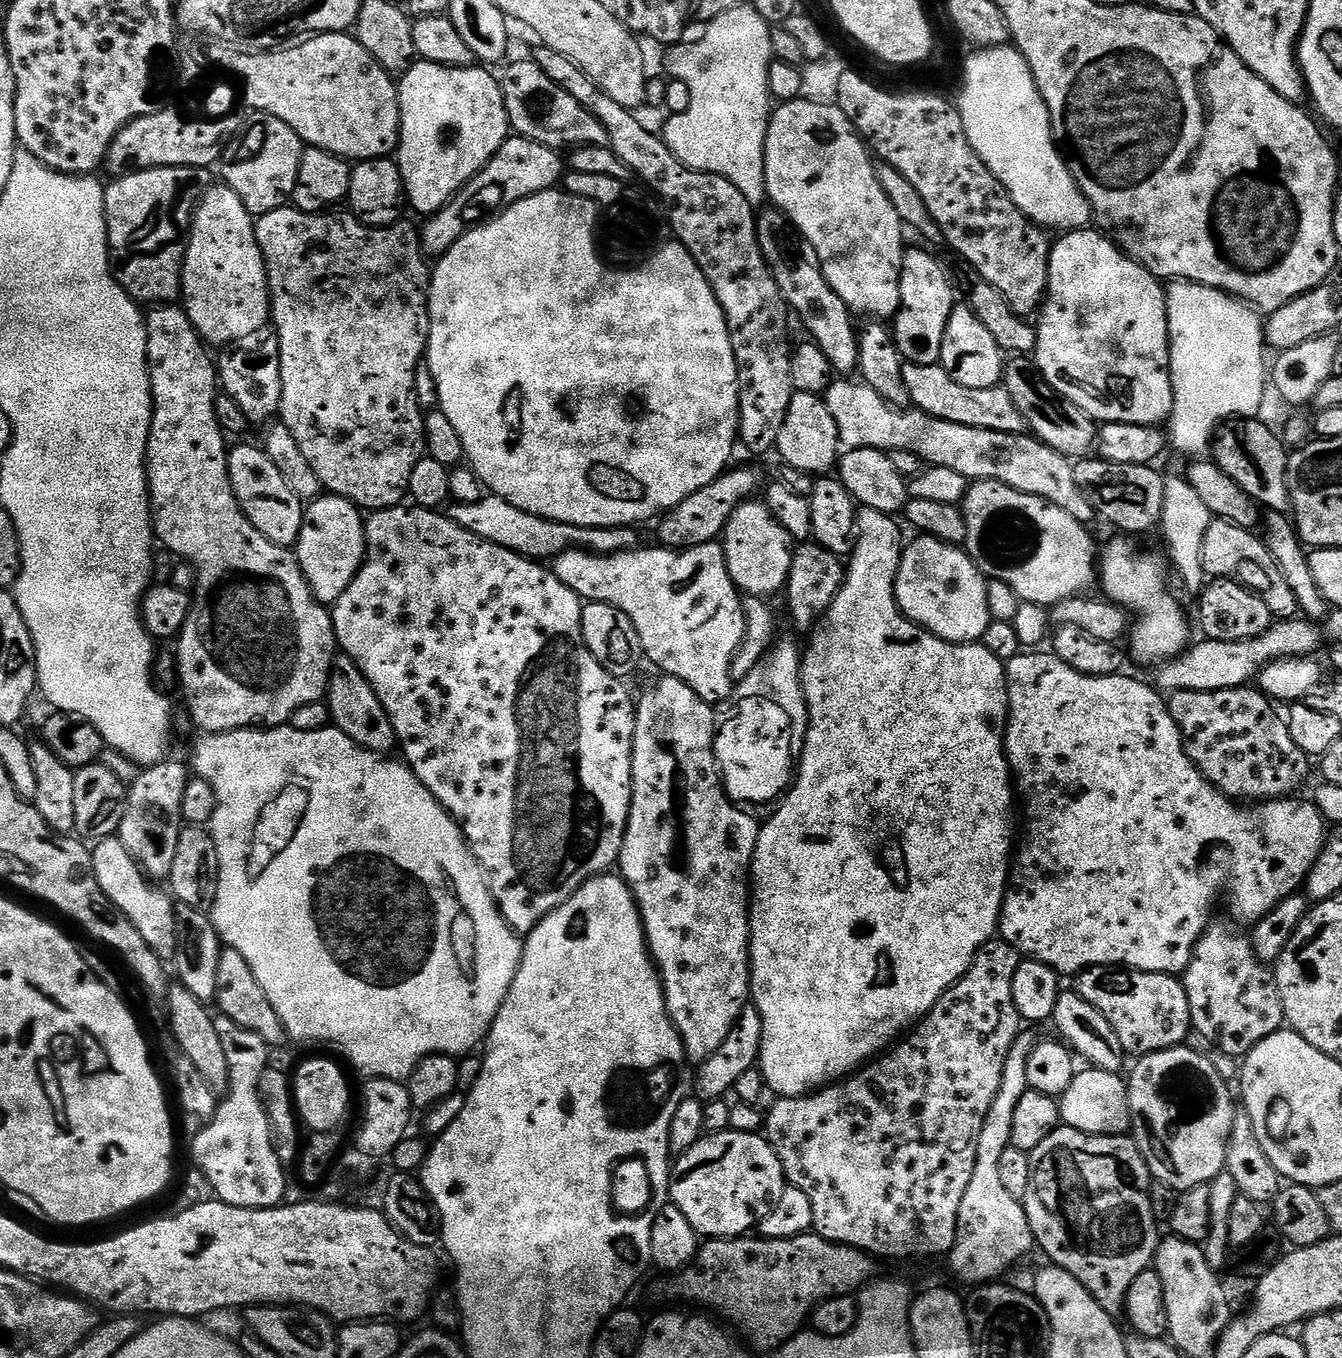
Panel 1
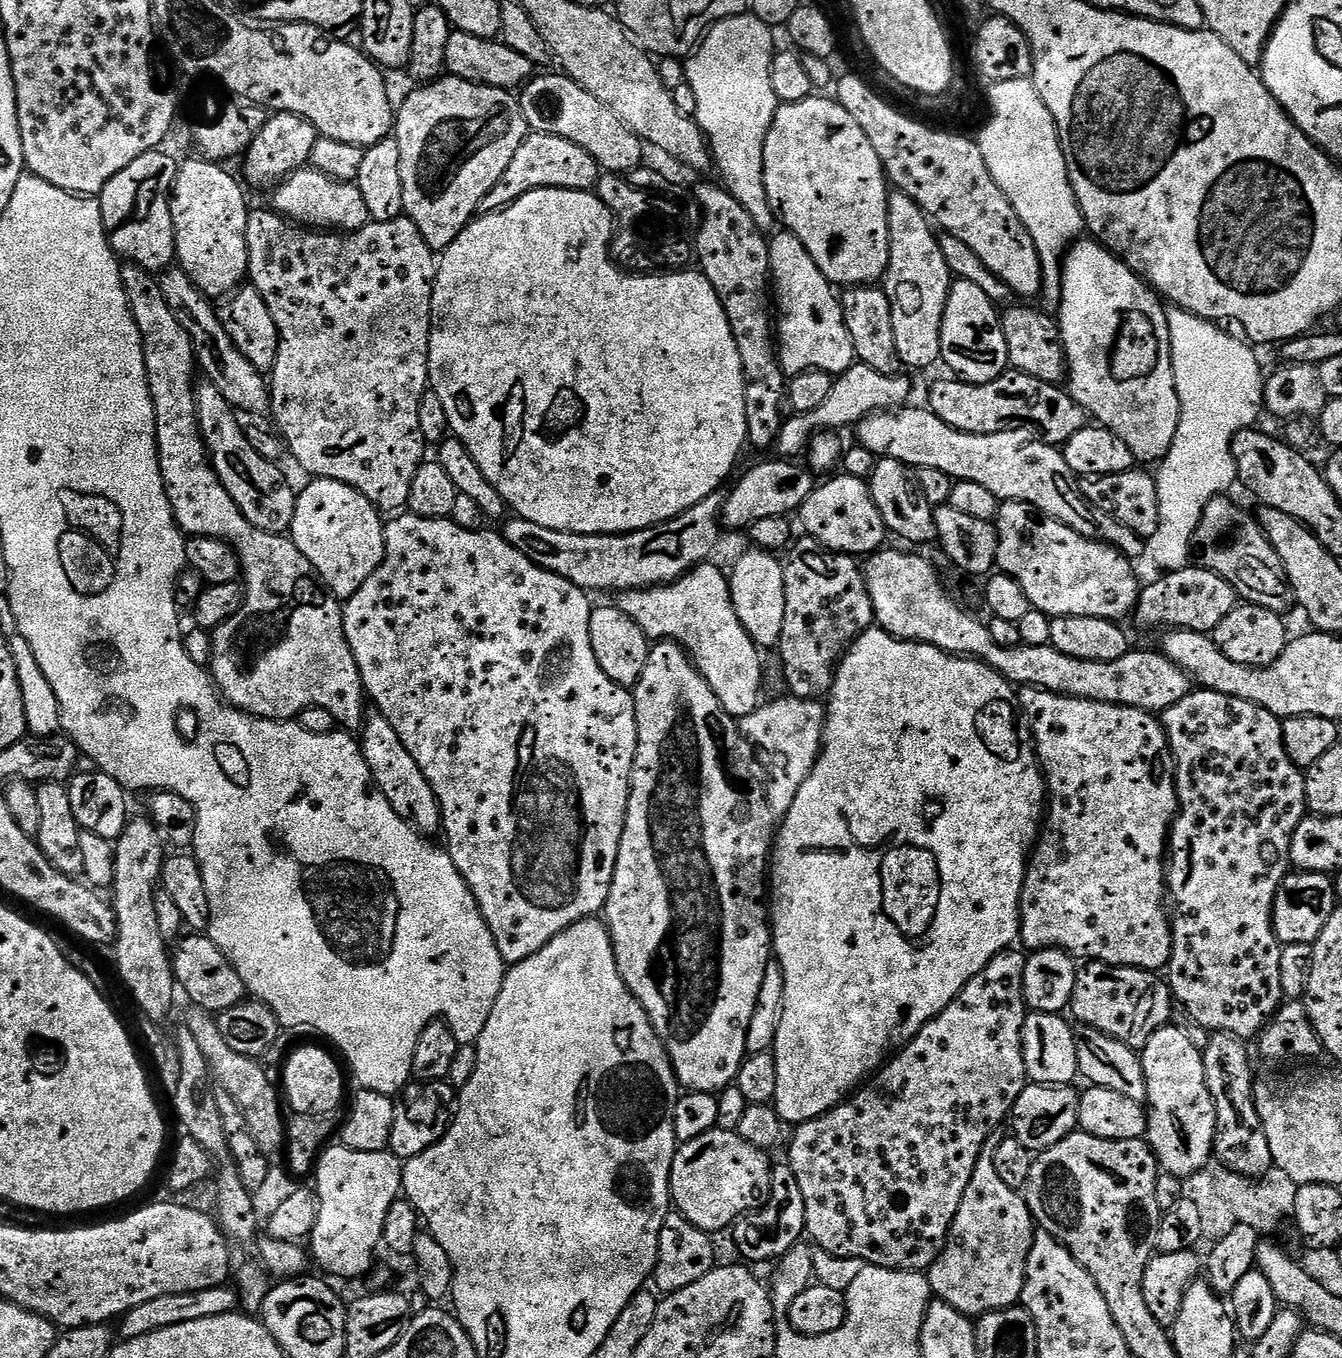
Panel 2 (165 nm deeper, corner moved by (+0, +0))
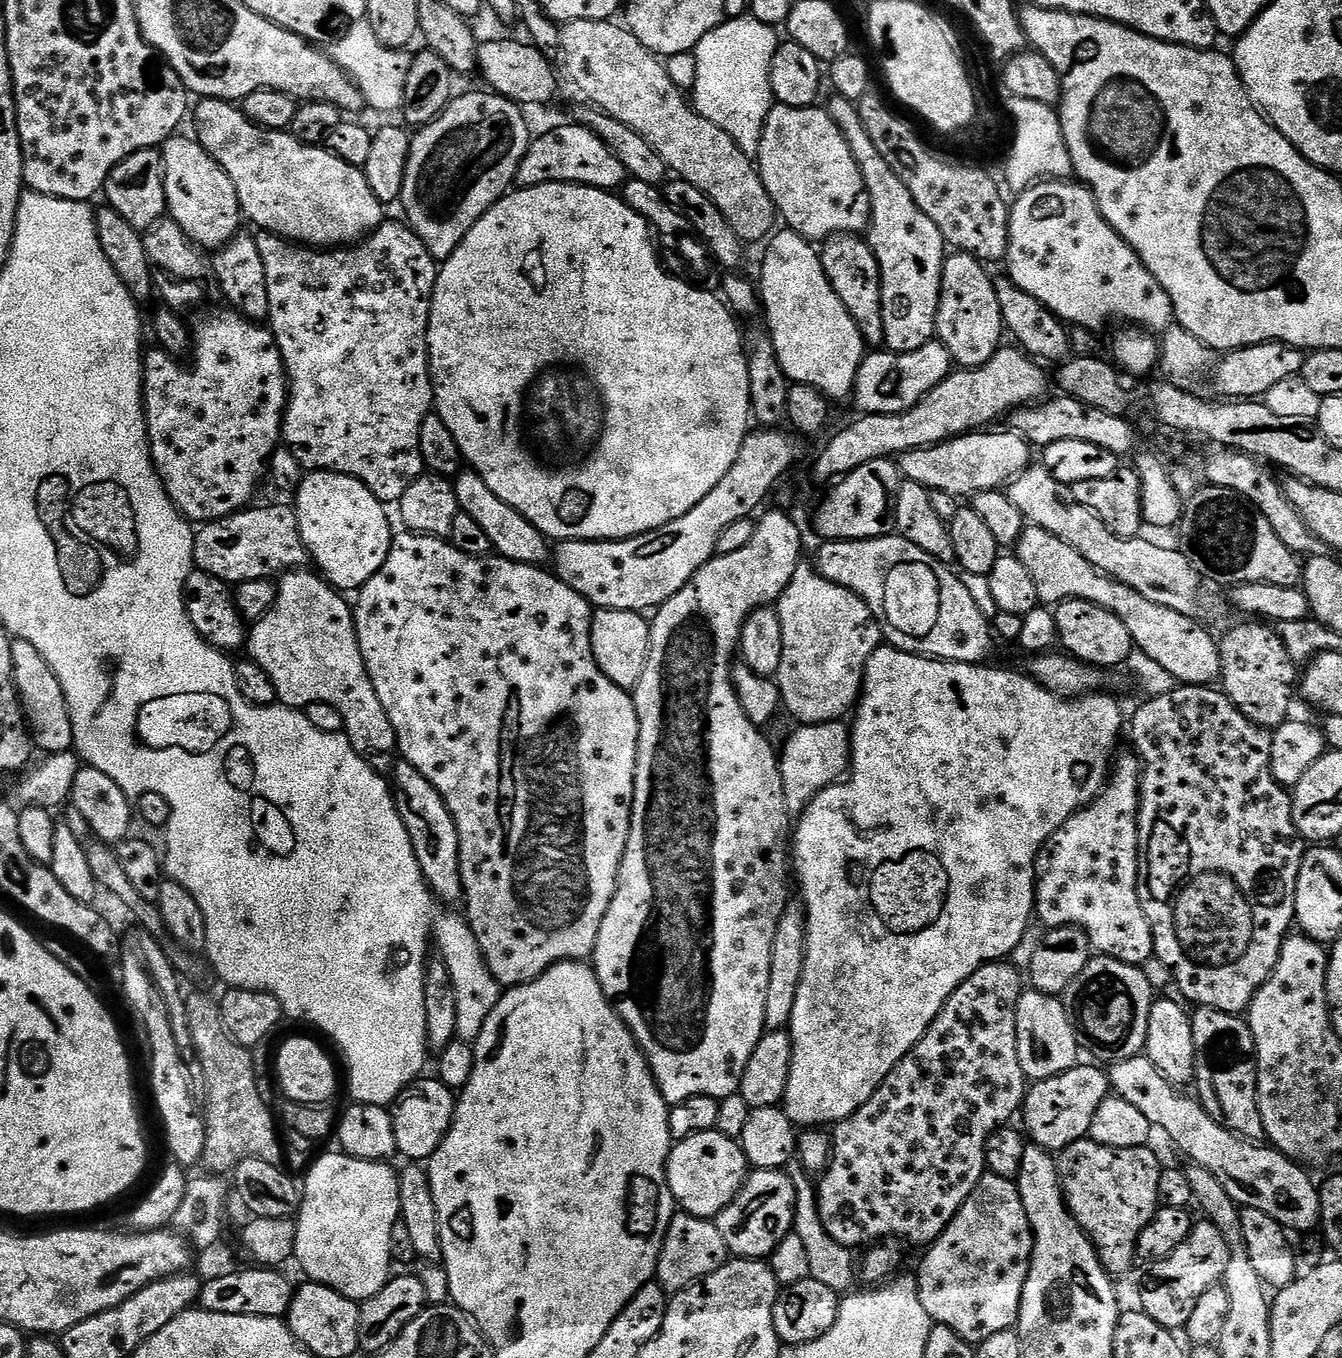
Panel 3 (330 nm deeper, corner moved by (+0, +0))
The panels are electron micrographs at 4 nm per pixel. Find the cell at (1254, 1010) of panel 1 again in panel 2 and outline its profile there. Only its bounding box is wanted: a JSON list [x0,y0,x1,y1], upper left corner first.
[1162,690,1308,1042]

